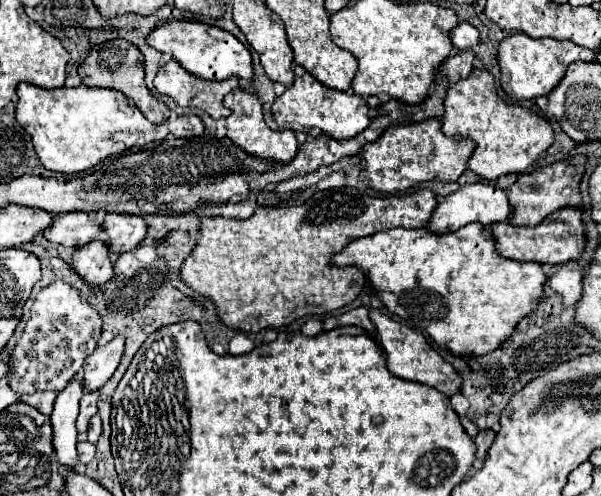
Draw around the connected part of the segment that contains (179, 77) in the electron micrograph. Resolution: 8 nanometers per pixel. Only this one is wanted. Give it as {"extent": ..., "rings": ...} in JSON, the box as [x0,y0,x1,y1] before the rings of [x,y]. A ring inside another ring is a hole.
{"extent":[154,59,238,119],"rings":[[[172,59],[160,67],[154,87],[160,95],[168,95],[180,107],[202,109],[212,119],[220,119],[230,115],[230,109],[222,105],[222,99],[226,93],[238,89],[238,79],[230,77],[226,81],[202,81],[200,77],[186,73],[186,69]]]}

